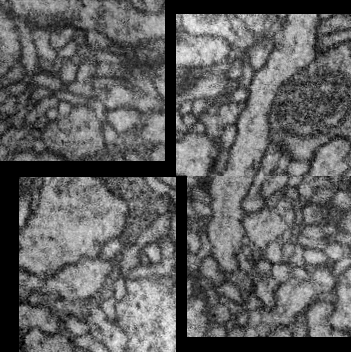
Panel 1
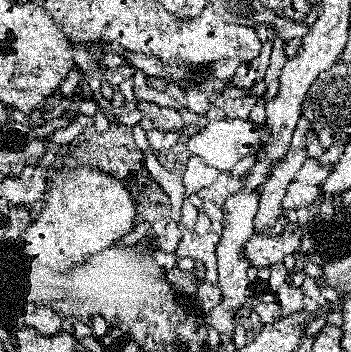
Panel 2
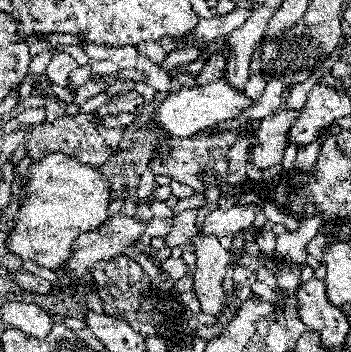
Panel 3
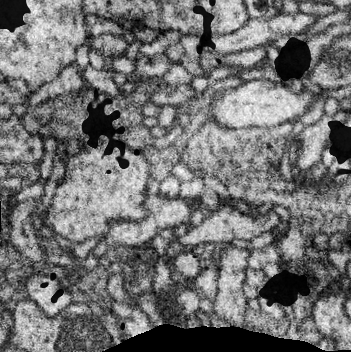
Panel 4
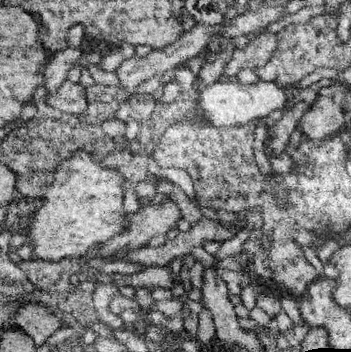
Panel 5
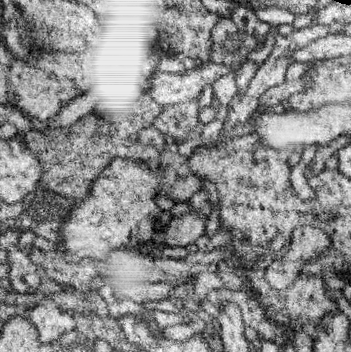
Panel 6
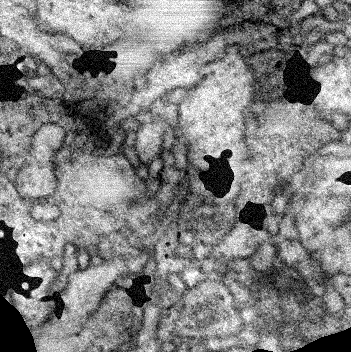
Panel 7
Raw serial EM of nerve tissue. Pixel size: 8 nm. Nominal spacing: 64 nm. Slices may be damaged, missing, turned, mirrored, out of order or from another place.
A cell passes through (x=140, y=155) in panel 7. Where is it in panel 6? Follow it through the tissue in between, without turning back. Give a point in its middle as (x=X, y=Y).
(x=182, y=231)

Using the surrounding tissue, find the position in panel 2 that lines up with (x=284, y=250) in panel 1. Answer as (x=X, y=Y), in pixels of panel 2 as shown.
(x=291, y=274)

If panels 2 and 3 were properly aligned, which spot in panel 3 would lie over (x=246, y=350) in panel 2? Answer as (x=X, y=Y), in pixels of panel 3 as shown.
(x=230, y=317)

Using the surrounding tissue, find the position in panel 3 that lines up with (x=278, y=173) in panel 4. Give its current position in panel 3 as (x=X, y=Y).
(x=245, y=168)

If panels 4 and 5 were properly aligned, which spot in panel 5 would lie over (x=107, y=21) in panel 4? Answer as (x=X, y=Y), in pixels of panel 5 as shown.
(x=56, y=45)

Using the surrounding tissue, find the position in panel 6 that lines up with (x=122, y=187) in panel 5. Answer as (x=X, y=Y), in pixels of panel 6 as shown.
(x=148, y=198)

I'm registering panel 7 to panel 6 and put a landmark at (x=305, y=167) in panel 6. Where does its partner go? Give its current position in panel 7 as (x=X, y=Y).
(x=79, y=243)

